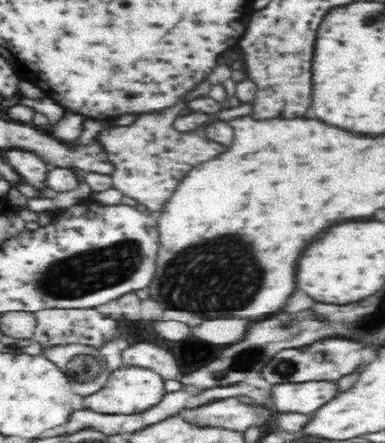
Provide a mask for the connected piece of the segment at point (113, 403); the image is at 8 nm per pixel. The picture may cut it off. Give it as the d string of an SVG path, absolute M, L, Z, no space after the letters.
M122 367L110 373L105 387L92 396L83 398L83 406L102 414L135 415L152 410L163 401L167 392L164 377L152 370Z

